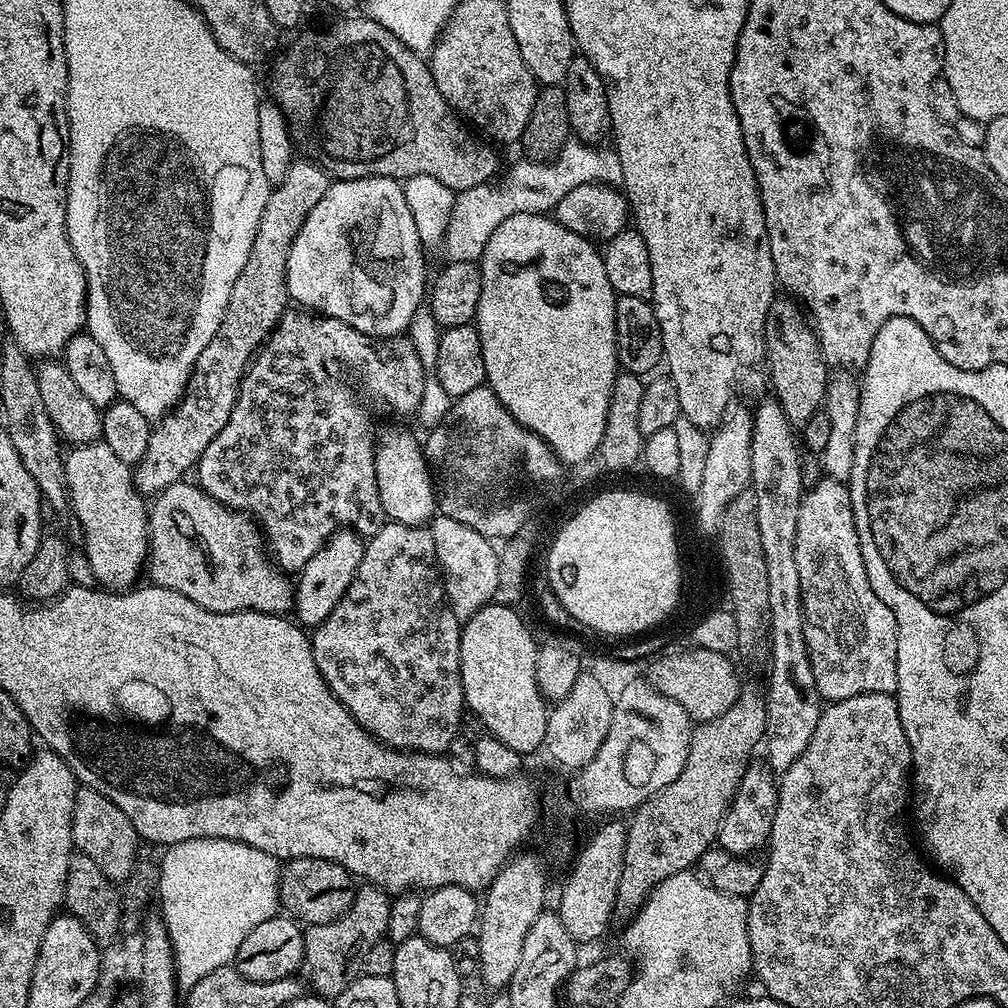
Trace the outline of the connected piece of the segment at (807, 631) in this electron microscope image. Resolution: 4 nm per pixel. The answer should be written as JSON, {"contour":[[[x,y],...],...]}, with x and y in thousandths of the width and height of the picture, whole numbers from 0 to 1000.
{"contour":[[[813,474],[810,481],[803,483],[795,491],[792,510],[790,511],[790,529],[788,530],[788,558],[792,558],[792,577],[796,587],[796,605],[798,606],[798,633],[800,645],[804,653],[804,661],[808,667],[810,684],[818,695],[828,696],[847,692],[851,688],[885,688],[891,681],[891,621],[887,617],[887,609],[871,589],[867,589],[867,581],[863,581],[863,573],[859,573],[859,558],[855,558],[855,546],[851,538],[851,526],[847,522],[847,506],[843,498],[840,479]]]}

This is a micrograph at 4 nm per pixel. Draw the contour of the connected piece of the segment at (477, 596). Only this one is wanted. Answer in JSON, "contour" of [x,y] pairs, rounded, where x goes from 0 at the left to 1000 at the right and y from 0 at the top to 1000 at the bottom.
{"contour":[[[434,510],[427,517],[433,558],[437,562],[440,577],[440,590],[448,608],[458,617],[464,615],[489,594],[495,575],[495,550],[493,541],[448,513]]]}

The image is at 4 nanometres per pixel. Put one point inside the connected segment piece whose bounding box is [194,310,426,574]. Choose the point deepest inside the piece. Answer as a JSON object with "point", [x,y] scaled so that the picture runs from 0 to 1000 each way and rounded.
{"point":[297,435]}

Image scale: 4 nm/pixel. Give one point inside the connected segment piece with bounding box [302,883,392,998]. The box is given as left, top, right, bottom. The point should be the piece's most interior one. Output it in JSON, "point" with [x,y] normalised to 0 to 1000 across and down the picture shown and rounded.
{"point":[326,941]}

